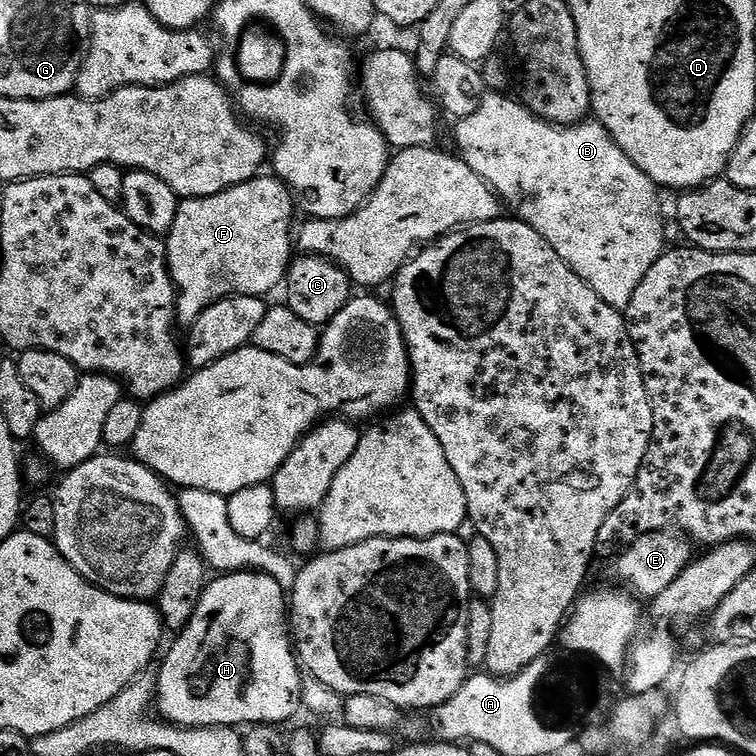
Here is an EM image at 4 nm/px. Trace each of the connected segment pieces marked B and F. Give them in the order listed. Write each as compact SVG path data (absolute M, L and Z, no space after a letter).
M489 91L482 106L470 118L455 121L456 148L461 160L488 183L505 205L512 207L511 215L528 224L610 306L625 309L638 290L638 282L646 278L650 266L664 255L664 216L660 213L658 185L653 182L610 138L610 134L595 119L579 124L551 124L540 120L519 99L503 96L503 91Z
M261 174L250 182L242 182L238 186L234 186L230 190L222 190L213 196L206 198L187 198L181 199L180 209L174 218L174 226L168 231L166 243L168 245L168 269L172 275L172 284L176 287L176 318L181 325L191 326L204 311L214 302L225 300L231 296L262 296L267 297L268 292L272 292L276 287L285 283L288 274L288 265L294 259L294 224L292 228L292 219L298 213L298 204L294 199L294 193L288 187L285 181L277 178L272 174Z

